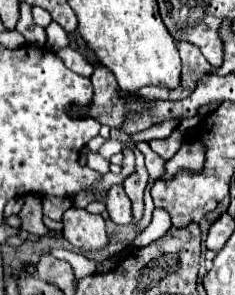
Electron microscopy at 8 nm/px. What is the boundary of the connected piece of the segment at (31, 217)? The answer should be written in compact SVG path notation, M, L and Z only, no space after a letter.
M28 197L24 201L24 207L20 209L18 217L22 221L22 229L28 231L30 235L36 235L36 237L48 235L48 227L42 223L42 203L40 203L40 199Z

